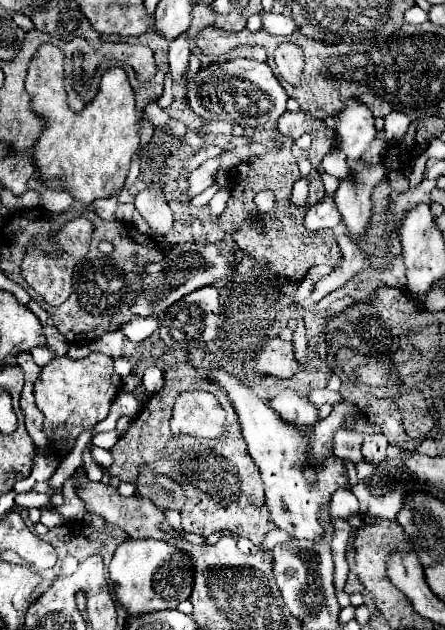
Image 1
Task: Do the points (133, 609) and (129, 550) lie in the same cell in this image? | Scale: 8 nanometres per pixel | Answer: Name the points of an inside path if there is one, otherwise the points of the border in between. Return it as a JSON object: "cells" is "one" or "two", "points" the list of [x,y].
{"cells":"one","points":[[139,591]]}

